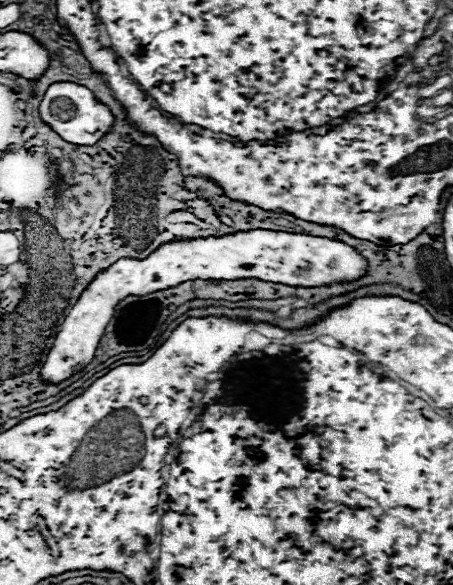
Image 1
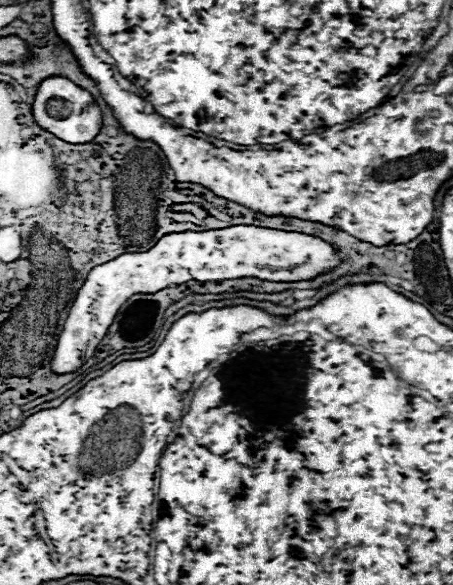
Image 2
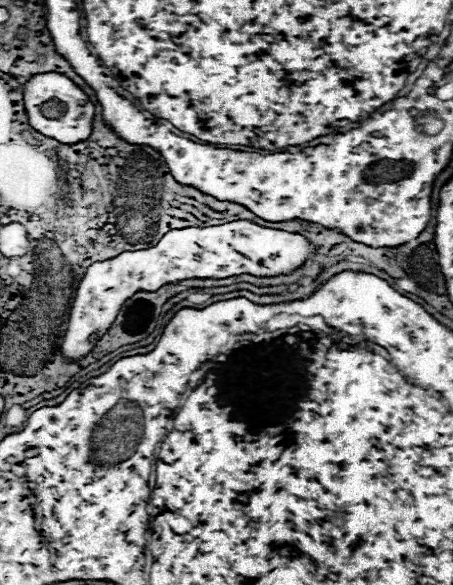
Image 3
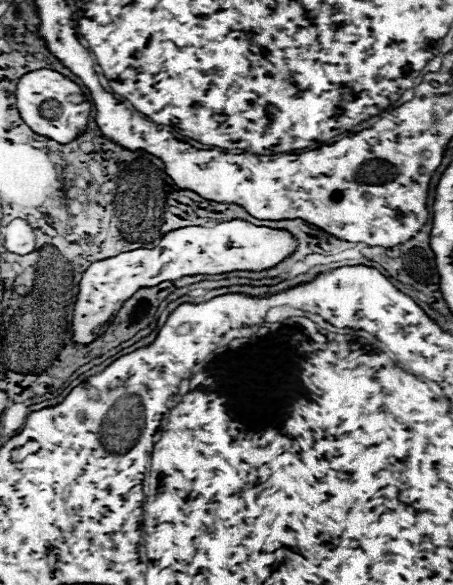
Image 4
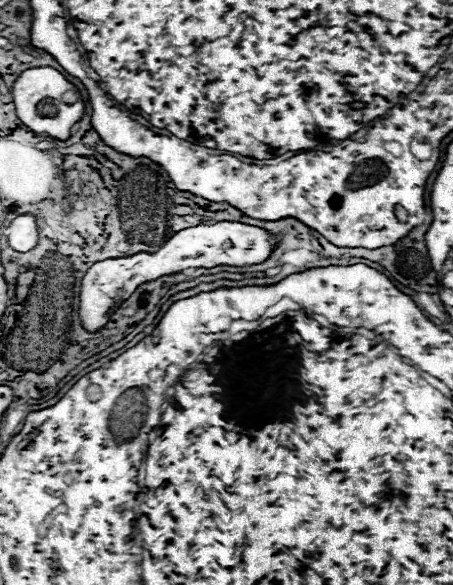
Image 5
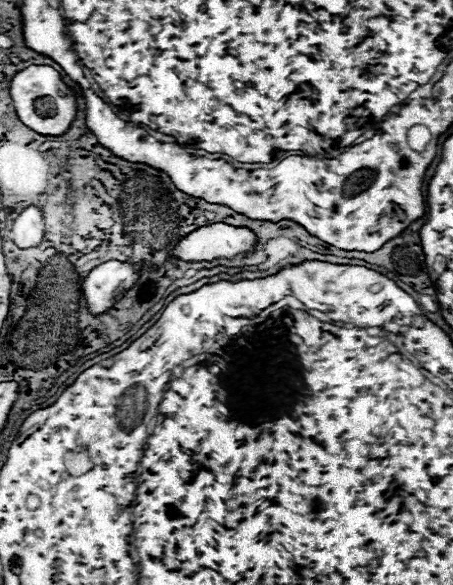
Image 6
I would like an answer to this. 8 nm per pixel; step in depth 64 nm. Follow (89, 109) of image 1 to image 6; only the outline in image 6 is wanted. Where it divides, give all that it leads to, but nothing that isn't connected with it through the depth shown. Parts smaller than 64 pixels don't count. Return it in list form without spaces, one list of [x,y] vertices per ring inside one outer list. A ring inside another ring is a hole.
[[[28,66],[20,70],[10,82],[10,96],[20,122],[42,136],[62,136],[78,112],[72,88],[64,84],[60,72],[56,72],[52,66]]]

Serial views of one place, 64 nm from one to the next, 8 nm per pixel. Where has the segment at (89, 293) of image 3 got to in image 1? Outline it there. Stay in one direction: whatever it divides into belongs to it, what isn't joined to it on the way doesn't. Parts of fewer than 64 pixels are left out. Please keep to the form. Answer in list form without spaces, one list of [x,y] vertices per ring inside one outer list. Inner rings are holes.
[[[250,230],[222,238],[170,242],[160,246],[146,260],[122,258],[94,278],[94,282],[82,292],[80,300],[70,310],[68,318],[62,324],[62,330],[56,334],[54,344],[46,356],[46,362],[42,364],[40,376],[48,384],[60,384],[70,376],[74,376],[76,372],[84,370],[94,358],[98,342],[104,336],[104,328],[114,314],[114,306],[126,296],[144,296],[194,278],[204,280],[258,278],[276,284],[316,288],[338,282],[356,282],[366,274],[366,270],[368,270],[366,258],[360,256],[352,246],[340,240],[308,234]]]

